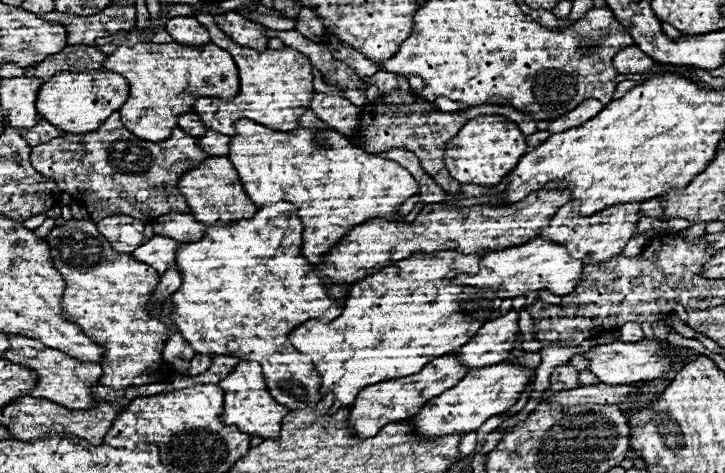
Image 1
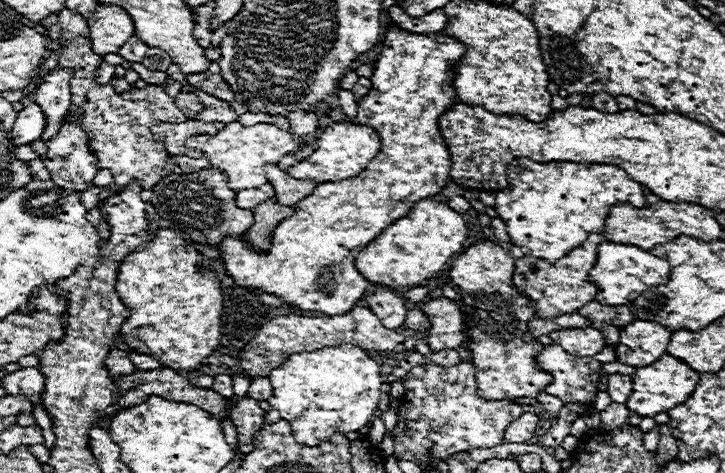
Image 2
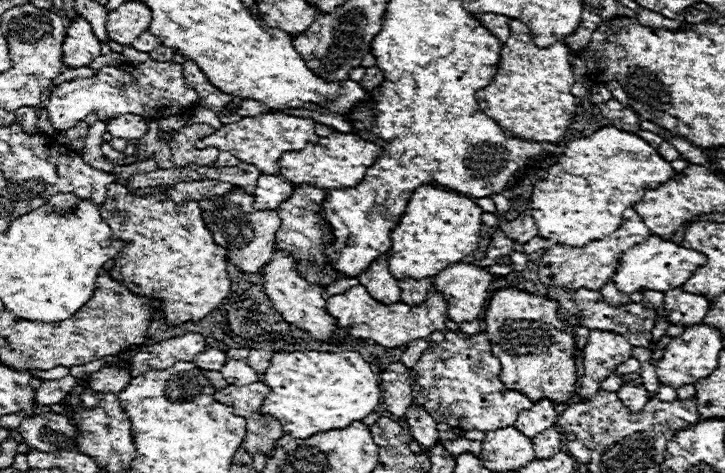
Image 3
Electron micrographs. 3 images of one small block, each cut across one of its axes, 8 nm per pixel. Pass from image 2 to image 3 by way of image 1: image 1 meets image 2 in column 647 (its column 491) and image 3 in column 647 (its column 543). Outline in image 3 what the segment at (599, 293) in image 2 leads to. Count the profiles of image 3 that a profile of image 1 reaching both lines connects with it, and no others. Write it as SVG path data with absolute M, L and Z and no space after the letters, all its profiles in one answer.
M656 236L646 238L644 244L636 244L628 252L622 254L620 264L616 268L616 276L612 276L612 282L622 290L624 294L632 292L644 292L644 290L656 290L656 292L668 292L678 286L682 286L696 270L696 266L702 266L706 262L704 254L696 250L688 250L684 246L676 246L670 240L662 240Z

